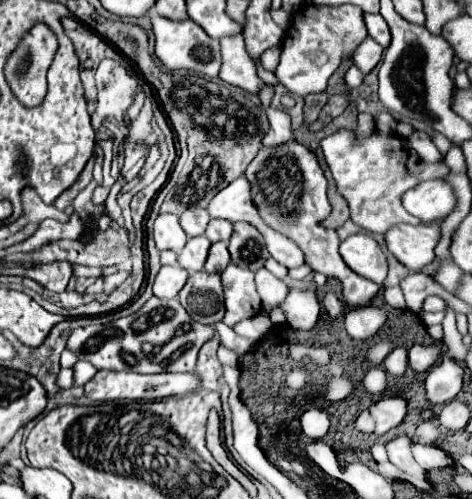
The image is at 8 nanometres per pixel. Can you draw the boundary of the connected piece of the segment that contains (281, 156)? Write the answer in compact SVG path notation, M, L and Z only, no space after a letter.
M289 141L279 147L261 147L257 157L249 163L245 179L251 183L251 197L261 219L281 235L297 243L305 255L305 263L311 271L319 271L327 277L335 277L343 283L343 297L347 305L367 305L379 285L353 273L339 255L339 235L335 229L325 227L325 219L331 213L327 199L327 179L317 163L317 157L303 145Z

